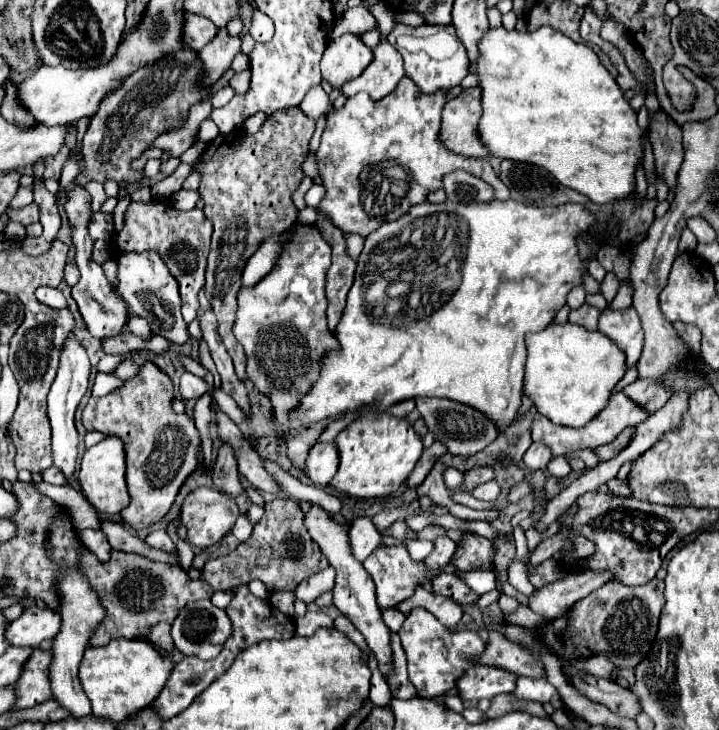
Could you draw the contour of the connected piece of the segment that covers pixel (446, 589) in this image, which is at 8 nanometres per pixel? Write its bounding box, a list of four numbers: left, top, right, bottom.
[431,575,479,605]

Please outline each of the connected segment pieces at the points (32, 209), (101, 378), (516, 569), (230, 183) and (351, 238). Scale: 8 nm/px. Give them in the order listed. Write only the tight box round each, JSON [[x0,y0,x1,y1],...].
[[7,202,39,227],[93,373,125,397],[508,552,535,596],[195,109,315,381],[347,235,365,259]]

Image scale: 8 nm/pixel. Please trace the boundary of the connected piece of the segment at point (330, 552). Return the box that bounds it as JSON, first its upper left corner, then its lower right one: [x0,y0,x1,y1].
[305,507,393,679]

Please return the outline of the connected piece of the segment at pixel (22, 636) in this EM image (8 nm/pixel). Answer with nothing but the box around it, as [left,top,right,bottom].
[5,605,59,647]

